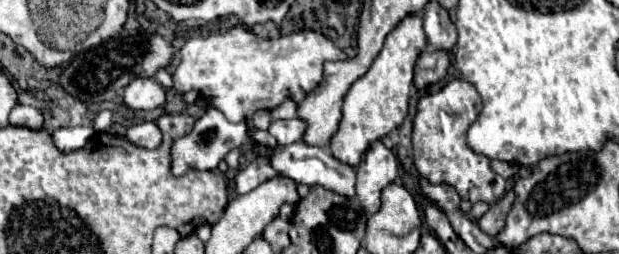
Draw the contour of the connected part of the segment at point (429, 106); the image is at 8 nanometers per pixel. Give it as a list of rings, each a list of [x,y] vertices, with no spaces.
[[[463,78],[451,80],[435,94],[421,96],[421,100],[417,104],[417,114],[413,120],[413,160],[415,160],[415,168],[419,170],[419,174],[425,180],[429,180],[431,184],[441,184],[441,182],[451,184],[459,192],[461,198],[467,198],[471,202],[483,200],[487,204],[493,204],[495,200],[499,200],[505,194],[505,178],[491,170],[487,156],[477,154],[467,144],[467,130],[469,130],[471,122],[475,122],[475,118],[479,116],[479,110],[481,110],[481,96],[475,90],[475,86]]]

